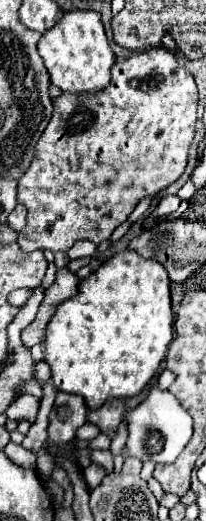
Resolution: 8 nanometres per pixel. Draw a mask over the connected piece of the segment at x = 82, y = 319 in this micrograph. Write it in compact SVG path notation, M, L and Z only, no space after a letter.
M134 251L116 253L80 283L78 295L58 305L46 329L44 355L58 391L84 397L90 411L100 409L108 399L128 399L138 395L158 373L172 341L174 313L170 305L170 279L158 261L144 261Z

